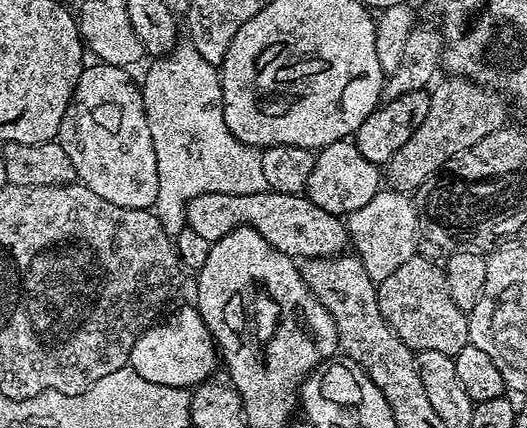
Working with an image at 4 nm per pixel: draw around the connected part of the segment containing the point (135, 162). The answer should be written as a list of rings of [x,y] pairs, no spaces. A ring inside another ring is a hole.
[[[106,64],[88,65],[77,80],[77,88],[71,97],[69,108],[61,120],[58,141],[65,148],[65,156],[75,169],[76,179],[82,185],[97,192],[101,200],[117,204],[121,208],[151,210],[157,200],[157,156],[153,152],[153,140],[149,132],[147,113],[143,111],[143,96],[140,87],[130,78],[122,66]]]

